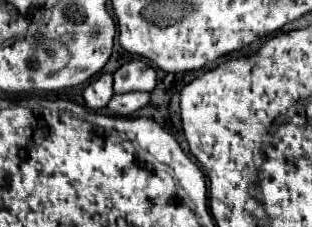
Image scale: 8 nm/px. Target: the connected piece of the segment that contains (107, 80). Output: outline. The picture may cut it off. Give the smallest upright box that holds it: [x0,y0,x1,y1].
[83,74,113,110]

